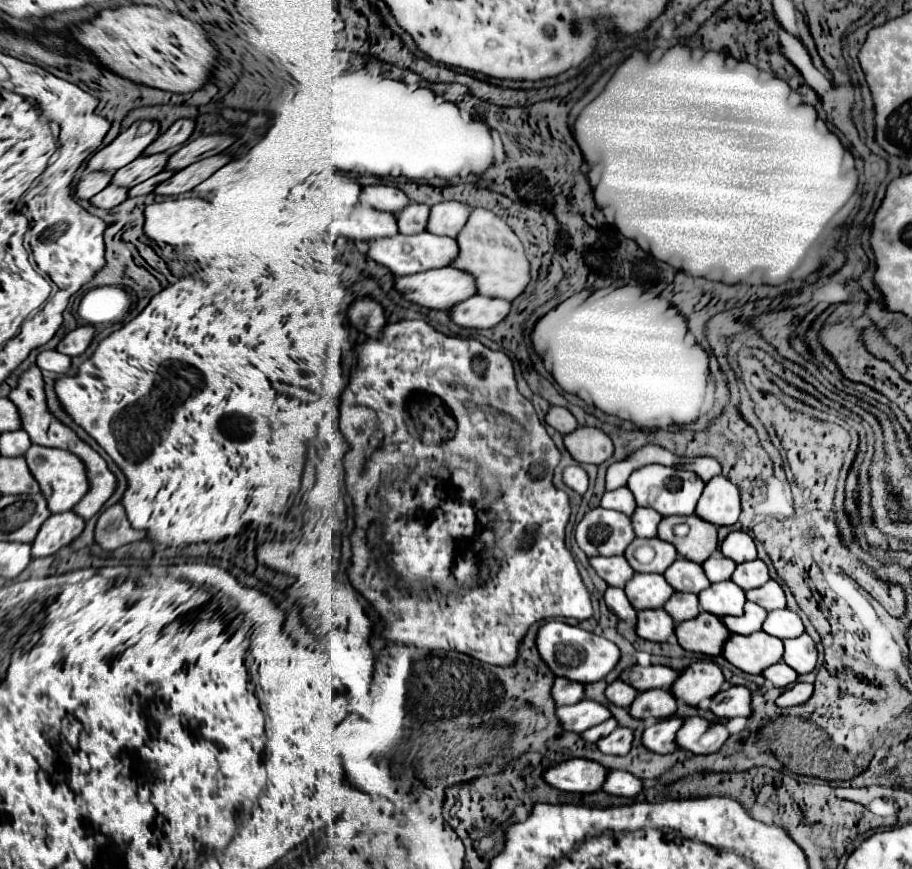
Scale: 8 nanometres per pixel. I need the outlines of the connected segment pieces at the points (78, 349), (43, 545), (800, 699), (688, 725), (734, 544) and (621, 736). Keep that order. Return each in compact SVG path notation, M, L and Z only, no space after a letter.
M88 324L86 326L78 326L78 328L74 328L72 332L68 332L58 342L56 350L62 352L62 354L66 354L66 356L78 356L78 354L82 354L88 348L92 336L94 336L94 328L92 326L88 326Z
M74 512L52 514L46 524L38 530L32 542L32 558L42 558L68 546L84 530L84 520Z
M796 682L794 686L786 688L784 694L778 696L776 705L780 708L788 708L788 706L796 706L796 704L804 704L810 696L812 696L812 690L814 686L812 684L802 684L802 682Z
M684 718L682 728L678 730L678 748L692 754L712 754L718 752L726 742L728 730L720 722L708 722L704 718Z
M730 532L720 542L720 552L722 552L722 556L734 560L736 564L756 560L756 544L754 544L752 536L746 532Z
M616 728L610 736L596 742L602 754L614 754L614 756L626 756L630 752L630 744L632 744L632 730L628 728Z

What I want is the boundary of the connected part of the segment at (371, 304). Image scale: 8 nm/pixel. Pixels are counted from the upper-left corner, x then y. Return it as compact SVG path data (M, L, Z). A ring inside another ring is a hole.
M370 298L356 300L348 310L348 318L350 318L350 324L356 330L364 332L368 338L380 338L382 328L386 326L382 306Z

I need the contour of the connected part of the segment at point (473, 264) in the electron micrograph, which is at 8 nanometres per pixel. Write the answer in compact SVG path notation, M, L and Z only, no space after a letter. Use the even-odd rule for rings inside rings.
M474 208L456 240L458 240L458 260L454 260L454 264L450 266L472 274L476 280L478 294L504 298L512 302L516 296L524 292L526 284L530 282L530 266L524 256L522 242L502 218L498 218L486 208Z

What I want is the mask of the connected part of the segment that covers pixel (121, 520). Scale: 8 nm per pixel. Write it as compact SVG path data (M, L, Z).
M114 504L106 508L96 522L94 528L94 542L104 550L104 552L114 552L116 548L142 540L144 532L130 528L130 522L124 514L124 508L120 504Z

